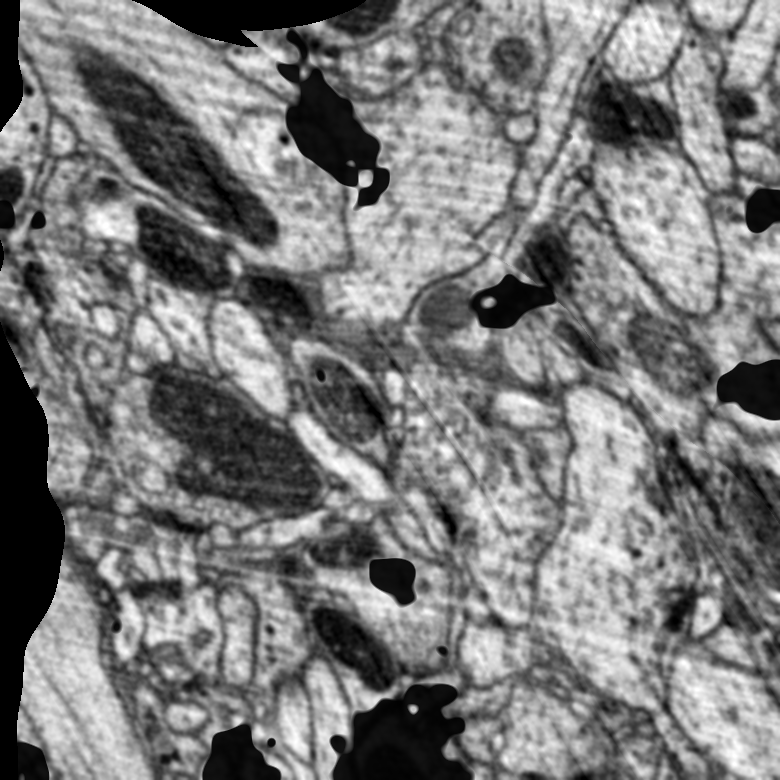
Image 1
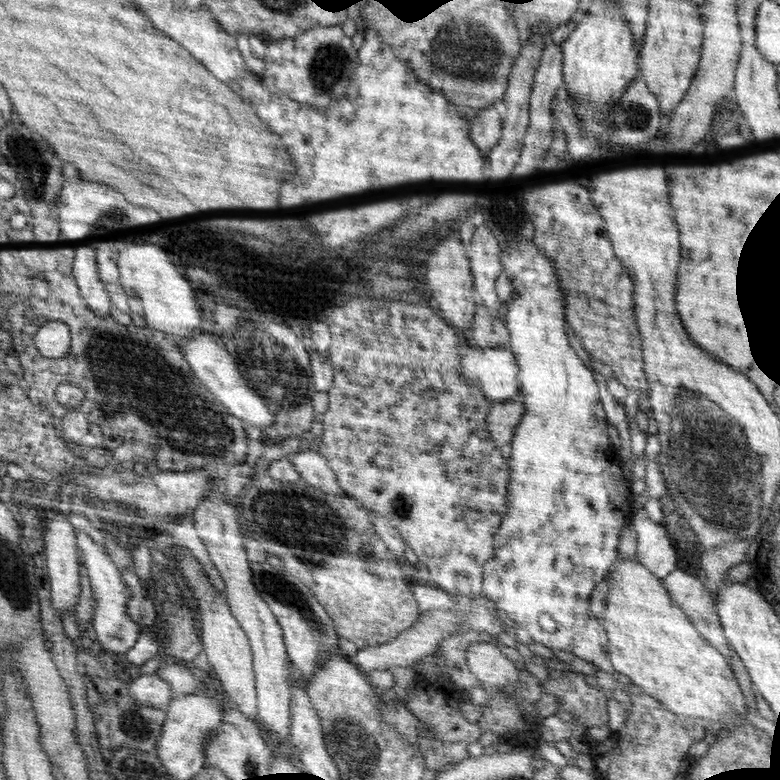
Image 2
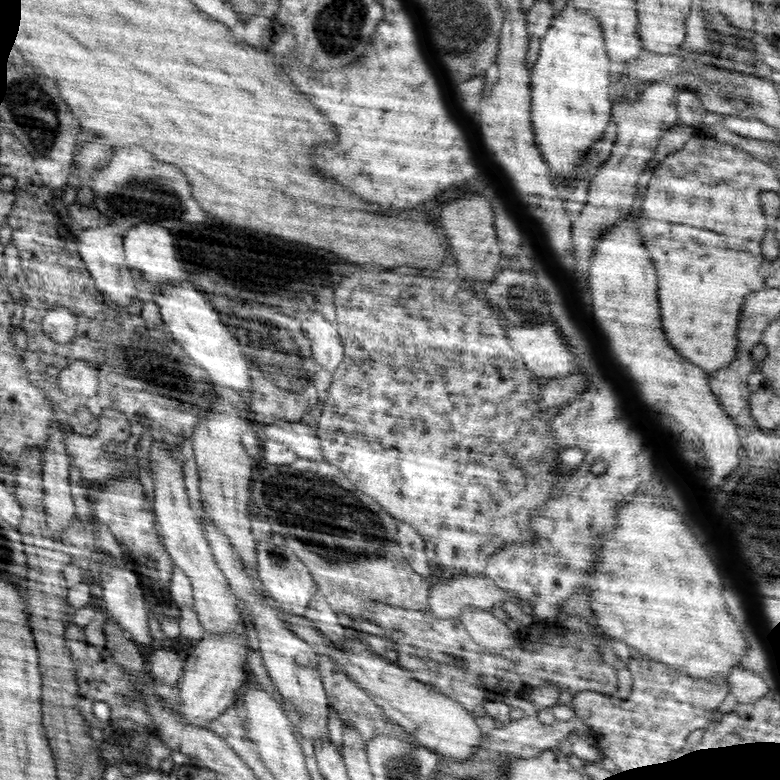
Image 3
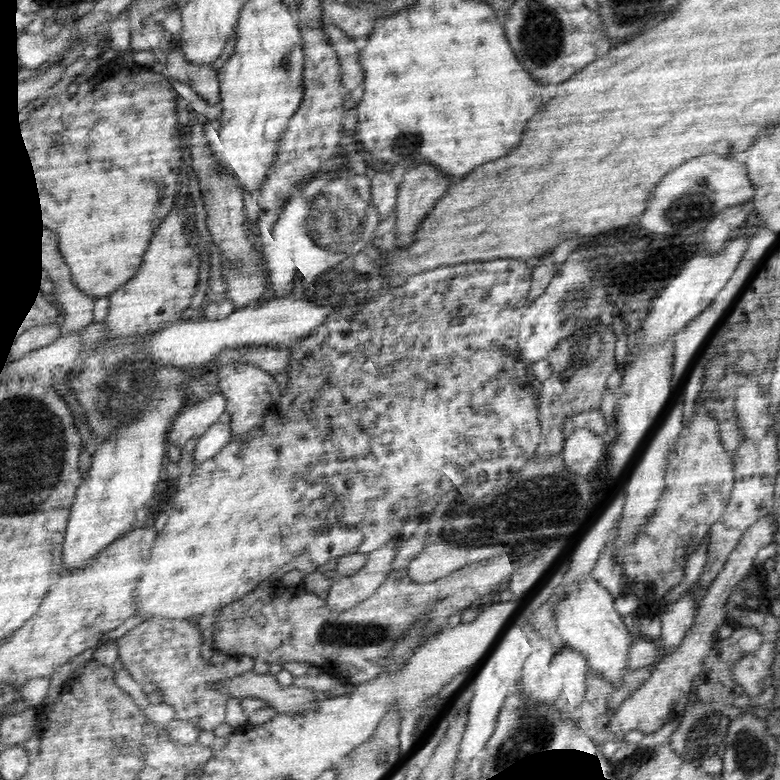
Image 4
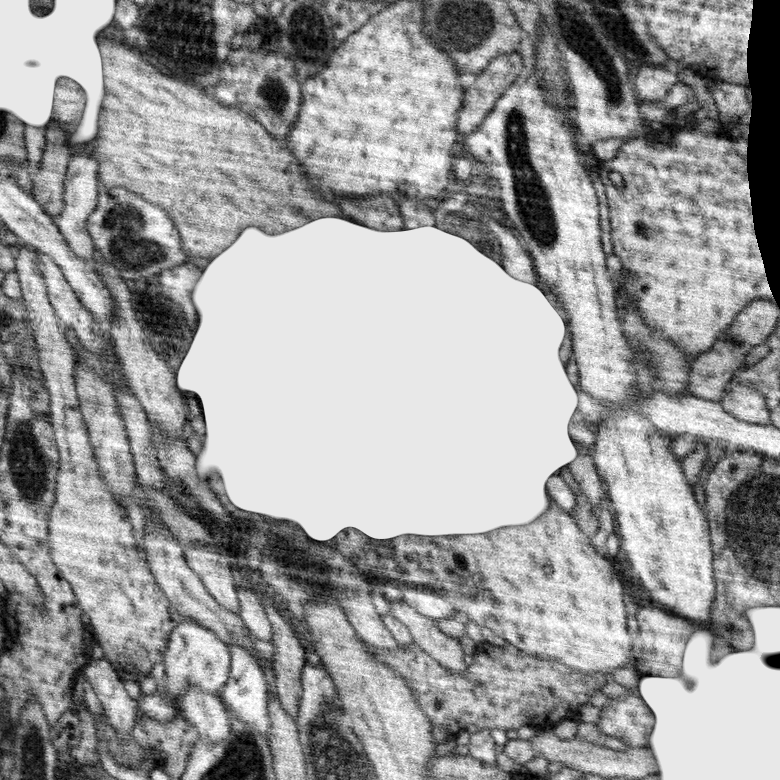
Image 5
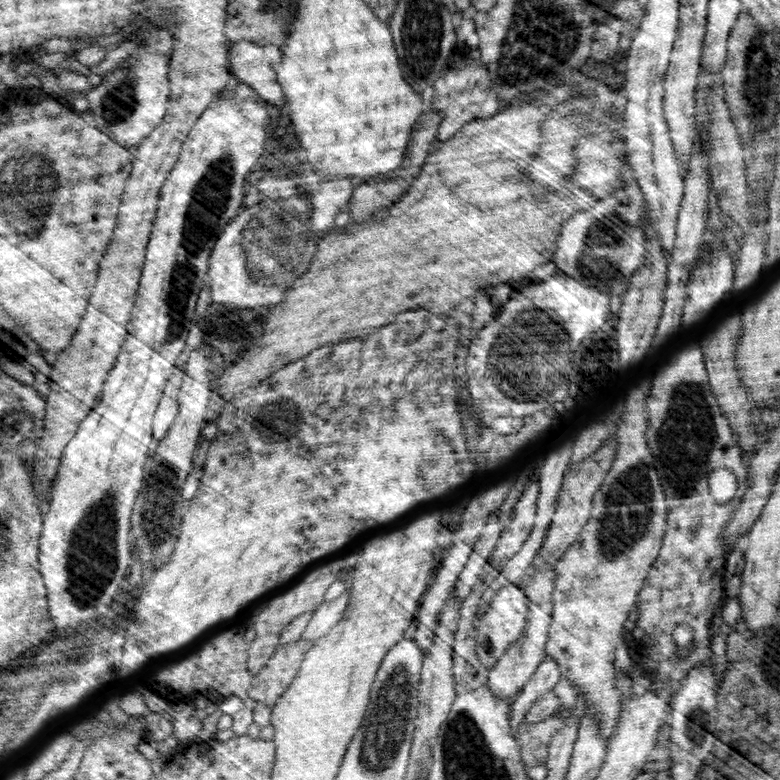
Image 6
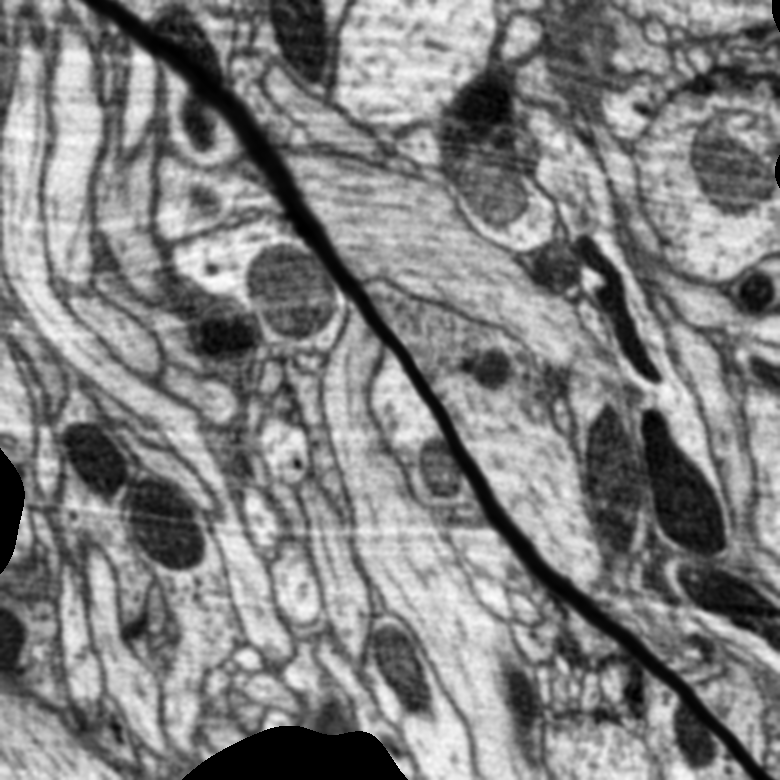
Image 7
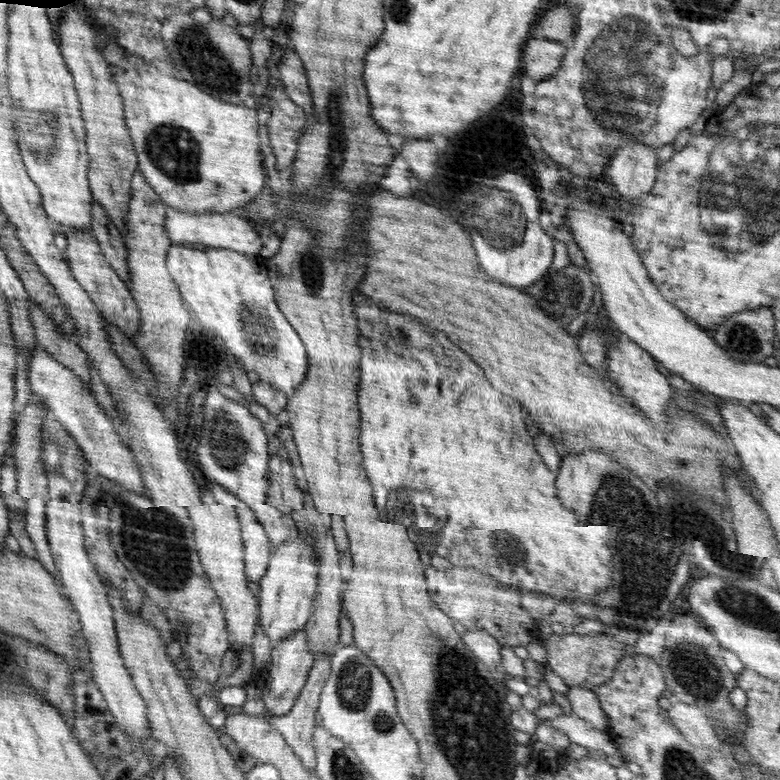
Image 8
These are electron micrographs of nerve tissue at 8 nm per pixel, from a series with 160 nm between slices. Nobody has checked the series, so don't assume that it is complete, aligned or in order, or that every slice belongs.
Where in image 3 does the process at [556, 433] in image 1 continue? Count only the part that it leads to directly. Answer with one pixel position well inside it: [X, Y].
[558, 391]

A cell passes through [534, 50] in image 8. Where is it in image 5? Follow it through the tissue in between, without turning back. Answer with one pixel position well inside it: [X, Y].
[478, 100]

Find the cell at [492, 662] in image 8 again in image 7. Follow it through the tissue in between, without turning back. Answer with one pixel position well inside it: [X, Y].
[491, 593]

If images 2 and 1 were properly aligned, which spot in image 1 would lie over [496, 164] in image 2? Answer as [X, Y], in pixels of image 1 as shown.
[538, 159]

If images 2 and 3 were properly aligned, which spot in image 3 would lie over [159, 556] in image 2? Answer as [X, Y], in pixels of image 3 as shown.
[158, 536]

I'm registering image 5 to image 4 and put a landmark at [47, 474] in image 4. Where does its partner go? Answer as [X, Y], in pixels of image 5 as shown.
[740, 548]

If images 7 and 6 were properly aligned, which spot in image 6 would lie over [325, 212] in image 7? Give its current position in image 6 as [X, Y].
[430, 236]

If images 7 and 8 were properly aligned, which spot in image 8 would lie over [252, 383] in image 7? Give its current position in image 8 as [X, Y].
[222, 399]

